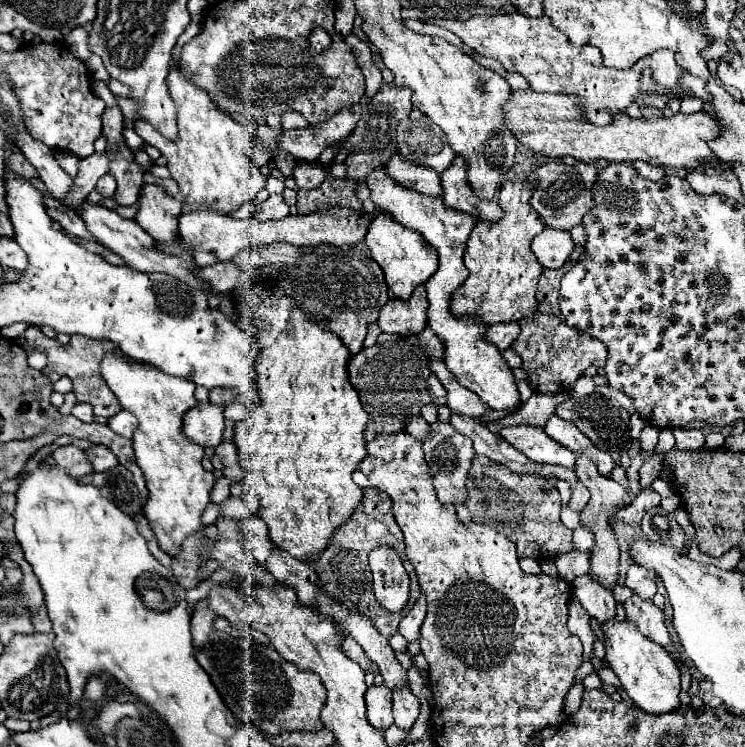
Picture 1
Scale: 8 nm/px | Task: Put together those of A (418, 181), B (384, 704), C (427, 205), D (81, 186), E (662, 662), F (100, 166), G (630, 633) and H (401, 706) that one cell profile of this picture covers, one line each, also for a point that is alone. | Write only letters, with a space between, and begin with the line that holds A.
A
B
C
D F
E G
H

